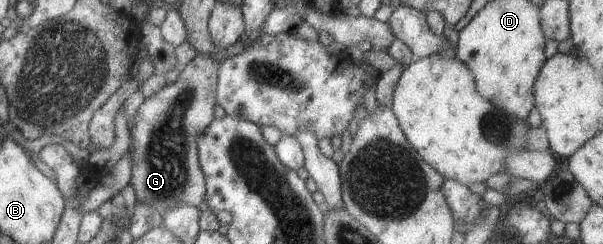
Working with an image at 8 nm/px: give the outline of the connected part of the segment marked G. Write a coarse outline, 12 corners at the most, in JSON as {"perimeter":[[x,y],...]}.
{"perimeter":[[197,52],[134,111],[128,183],[161,215],[198,206],[196,139],[218,65]]}

